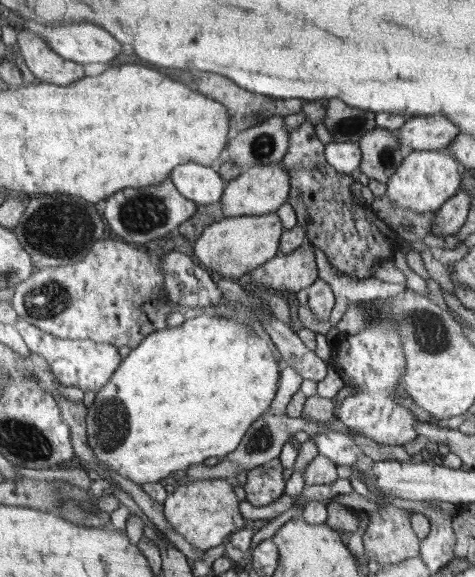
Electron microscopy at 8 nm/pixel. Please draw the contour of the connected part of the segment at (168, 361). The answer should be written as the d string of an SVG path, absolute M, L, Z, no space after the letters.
M208 312L202 315L196 315L191 319L186 319L180 326L176 328L168 328L164 332L156 332L152 336L148 336L148 340L144 340L144 344L139 344L130 351L130 354L120 363L119 370L116 370L112 375L111 382L106 383L104 388L100 389L95 394L94 401L88 406L85 421L86 421L86 439L88 447L94 452L97 464L102 468L97 468L94 463L87 463L87 468L96 469L101 475L109 479L107 474L103 472L106 470L114 470L120 476L134 482L135 484L159 483L162 479L167 479L176 470L185 470L193 465L198 465L204 462L206 458L218 457L220 460L224 459L230 452L233 452L240 444L244 434L248 428L256 421L262 414L270 412L270 403L276 391L278 391L278 379L280 379L280 370L278 361L272 353L275 342L272 340L266 329L258 325L257 327L246 328L244 324L220 318Z

